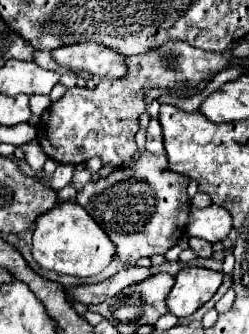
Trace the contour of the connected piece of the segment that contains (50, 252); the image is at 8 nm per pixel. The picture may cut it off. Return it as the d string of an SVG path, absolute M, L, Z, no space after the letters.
M62 202L36 220L32 256L40 266L60 274L94 276L110 264L114 256L114 244L80 204Z

